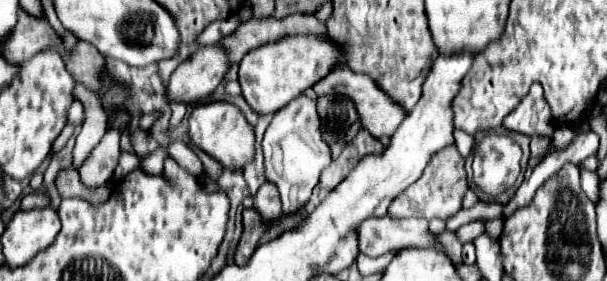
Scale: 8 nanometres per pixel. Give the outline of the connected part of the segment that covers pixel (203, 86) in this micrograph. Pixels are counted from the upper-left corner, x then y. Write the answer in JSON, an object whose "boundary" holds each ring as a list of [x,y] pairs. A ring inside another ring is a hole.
{"boundary":[[[203,46],[187,60],[183,60],[171,74],[167,86],[167,104],[185,102],[193,104],[205,100],[225,80],[231,62],[223,46]]]}

